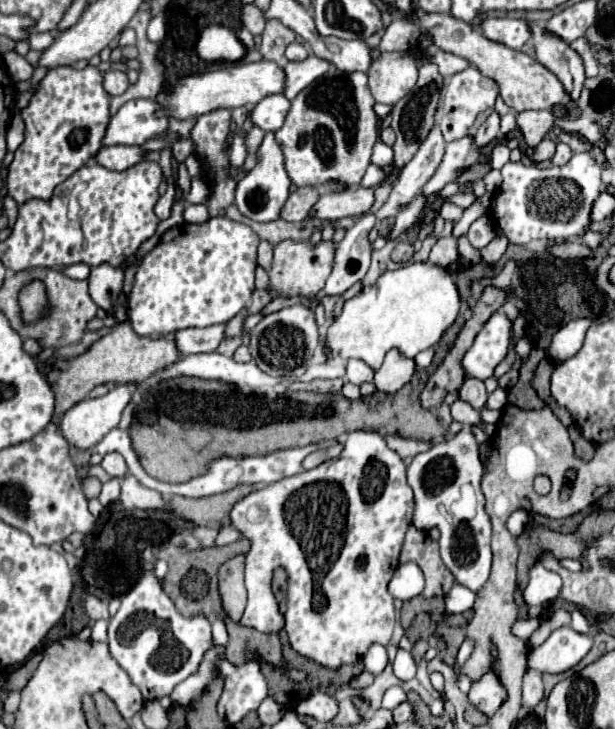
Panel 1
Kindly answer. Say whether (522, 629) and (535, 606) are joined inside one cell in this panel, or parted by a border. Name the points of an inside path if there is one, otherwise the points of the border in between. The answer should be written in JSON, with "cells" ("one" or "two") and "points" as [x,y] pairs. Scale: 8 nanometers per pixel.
{"cells":"two","points":[[527,618],[533,618],[535,620],[540,620],[541,622]]}

